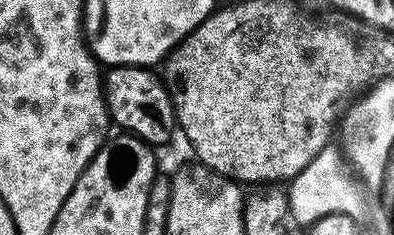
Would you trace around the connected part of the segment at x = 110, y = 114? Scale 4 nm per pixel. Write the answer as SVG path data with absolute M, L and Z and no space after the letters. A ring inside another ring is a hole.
M112 66L102 75L102 82L107 117L114 125L115 122L119 125L120 131L134 134L155 148L169 141L171 133L176 133L175 105L167 85L154 69L145 66Z

